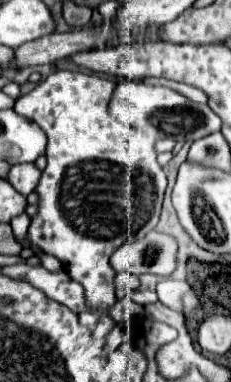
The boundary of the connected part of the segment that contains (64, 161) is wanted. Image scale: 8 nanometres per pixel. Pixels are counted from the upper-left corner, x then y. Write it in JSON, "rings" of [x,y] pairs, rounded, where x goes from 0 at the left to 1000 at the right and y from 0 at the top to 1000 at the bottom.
{"rings":[[[242,183],[199,209],[156,220],[156,230],[69,262],[69,298],[95,298],[121,314],[147,314],[203,356],[195,408],[199,440],[147,492],[165,508],[165,555],[121,597],[121,634],[242,670],[268,686],[268,702],[364,749],[381,796],[416,812],[433,843],[398,864],[398,880],[424,895],[450,895],[468,864],[494,853],[494,838],[459,827],[459,806],[502,791],[494,775],[494,707],[476,696],[485,660],[528,644],[554,623],[589,618],[606,602],[649,607],[684,586],[710,497],[719,497],[719,455],[675,424],[675,398],[658,366],[571,340],[511,314],[494,314],[468,293],[468,267],[494,241],[494,215],[320,188],[320,183]]]}

